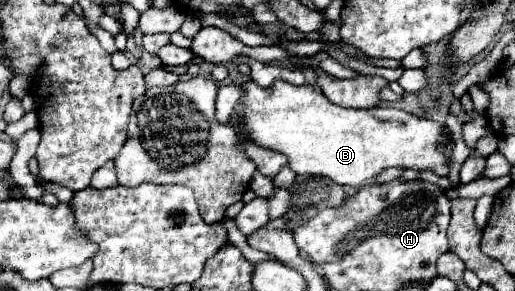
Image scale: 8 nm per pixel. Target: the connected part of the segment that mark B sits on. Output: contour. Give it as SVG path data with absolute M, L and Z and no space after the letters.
M246 80L238 84L244 90L240 104L236 106L230 126L244 134L244 138L260 148L276 150L288 158L288 166L296 174L310 174L310 176L328 176L338 184L344 186L362 186L372 176L378 176L382 170L390 166L402 168L420 168L420 170L434 170L438 176L448 176L448 158L444 158L436 148L444 140L444 126L426 118L418 118L408 114L400 108L340 108L338 104L330 102L320 88L310 84L294 86L284 80L272 82L270 88L260 88L256 82Z

